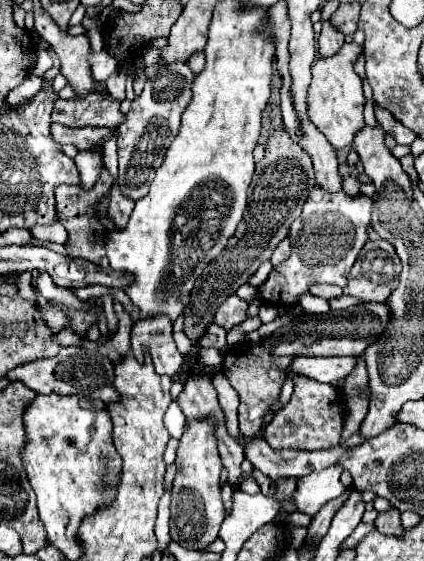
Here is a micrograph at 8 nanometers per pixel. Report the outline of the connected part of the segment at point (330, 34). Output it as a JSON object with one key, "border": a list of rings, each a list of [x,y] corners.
{"border":[[[323,21],[323,31],[321,31],[319,41],[317,41],[319,43],[319,55],[321,57],[333,57],[341,49],[341,45],[345,43],[345,37],[339,35],[339,31],[331,31],[327,27],[327,23],[329,21]]]}

